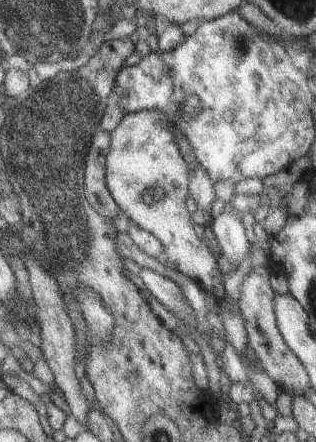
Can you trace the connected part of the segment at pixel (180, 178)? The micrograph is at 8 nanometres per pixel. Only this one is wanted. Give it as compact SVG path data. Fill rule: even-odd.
M149 109L126 114L109 133L107 156L104 164L104 183L111 199L123 214L141 227L149 231L163 249L163 264L179 271L184 277L196 282L201 289L211 291L217 297L223 297L221 293L221 277L217 271L222 271L222 264L218 258L207 251L207 247L200 243L200 239L193 231L190 213L185 206L188 197L187 165L181 157L177 143L171 135L173 123L163 117L163 113Z

